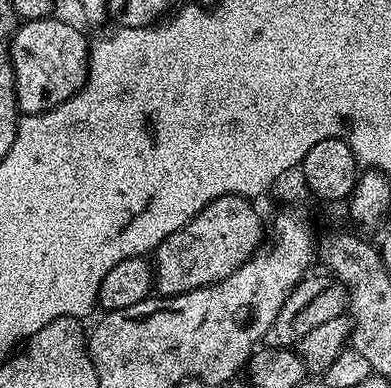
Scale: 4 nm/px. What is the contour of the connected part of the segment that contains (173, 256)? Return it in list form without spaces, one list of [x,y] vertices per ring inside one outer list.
[[[225,194],[209,202],[195,218],[188,220],[188,224],[165,238],[152,254],[157,293],[169,296],[192,292],[201,286],[214,286],[232,276],[232,272],[244,265],[264,242],[262,218],[254,206],[257,205],[249,198],[241,198],[238,194]]]

